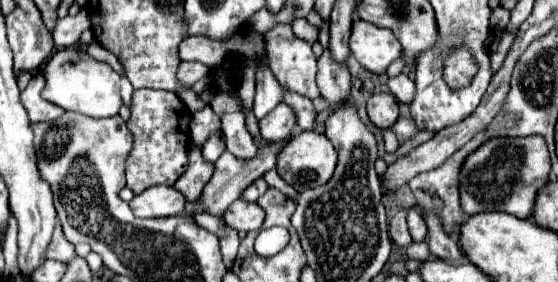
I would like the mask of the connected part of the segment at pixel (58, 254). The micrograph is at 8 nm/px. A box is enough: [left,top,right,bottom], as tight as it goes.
[46,223,76,263]

